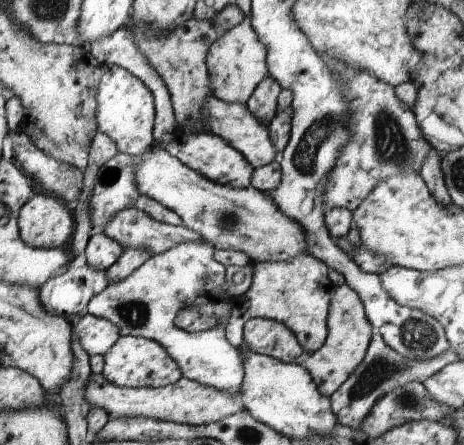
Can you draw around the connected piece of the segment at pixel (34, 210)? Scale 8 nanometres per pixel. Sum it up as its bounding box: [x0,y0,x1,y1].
[18,194,74,248]

